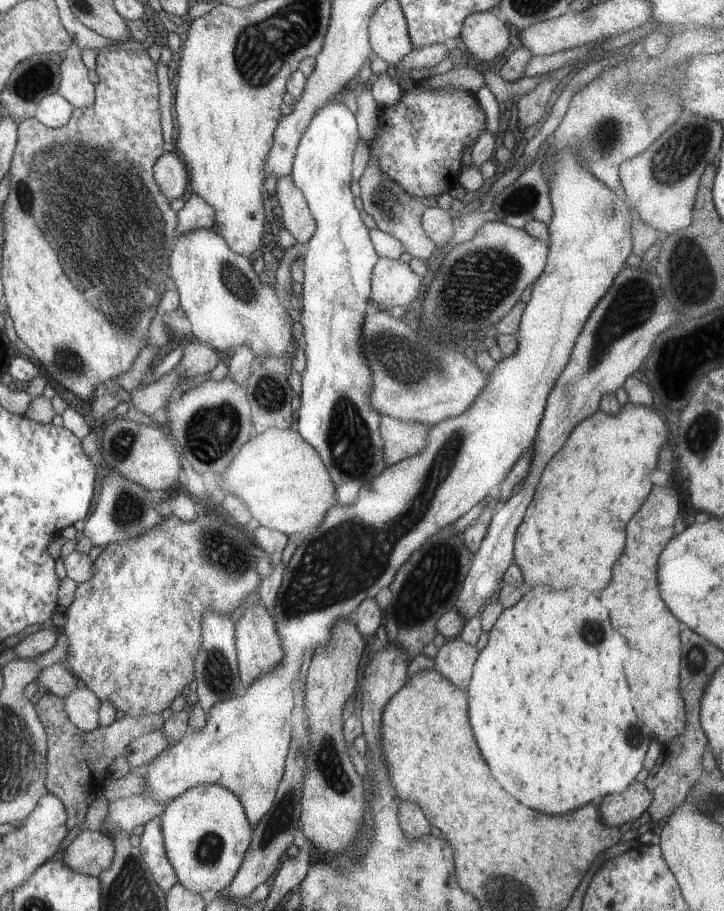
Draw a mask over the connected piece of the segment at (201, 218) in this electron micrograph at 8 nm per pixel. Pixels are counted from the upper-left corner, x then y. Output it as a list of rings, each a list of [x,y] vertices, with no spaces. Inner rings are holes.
[[[196,195],[185,202],[183,208],[176,214],[174,240],[183,234],[198,230],[209,229],[214,224],[214,211]]]

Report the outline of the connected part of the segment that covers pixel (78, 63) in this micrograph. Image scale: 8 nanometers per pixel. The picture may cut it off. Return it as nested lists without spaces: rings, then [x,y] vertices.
[[[70,36],[70,45],[60,65],[60,84],[57,93],[74,108],[88,107],[94,102],[94,85],[89,82],[80,50]]]

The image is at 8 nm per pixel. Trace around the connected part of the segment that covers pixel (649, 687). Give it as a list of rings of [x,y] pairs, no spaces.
[[[653,485],[649,495],[645,498],[639,511],[627,522],[627,536],[625,548],[621,556],[615,560],[611,568],[611,580],[609,584],[599,592],[599,600],[603,606],[609,610],[611,616],[611,626],[625,636],[629,644],[629,656],[623,660],[623,670],[627,676],[627,684],[632,696],[630,699],[632,710],[638,720],[647,727],[652,735],[652,739],[659,744],[667,744],[675,736],[684,730],[684,703],[679,693],[679,662],[680,662],[680,641],[679,632],[681,623],[667,610],[665,604],[659,597],[656,584],[656,561],[662,548],[670,542],[675,535],[673,522],[679,516],[679,498],[673,488],[659,488]]]

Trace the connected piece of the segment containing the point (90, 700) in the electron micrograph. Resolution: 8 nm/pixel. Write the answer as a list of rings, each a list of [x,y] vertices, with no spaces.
[[[81,683],[76,684],[61,700],[62,710],[69,724],[84,733],[89,733],[98,727],[97,712],[100,702]]]

